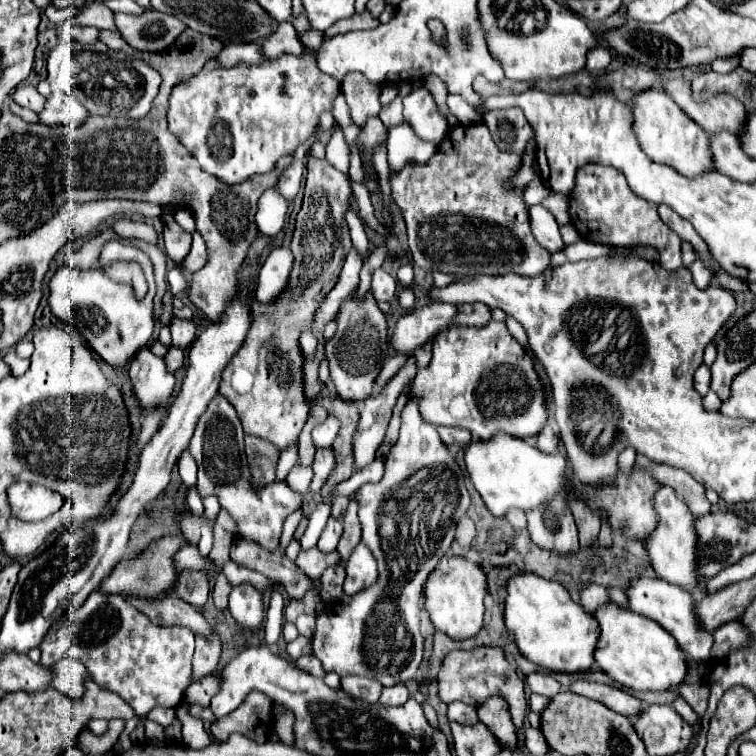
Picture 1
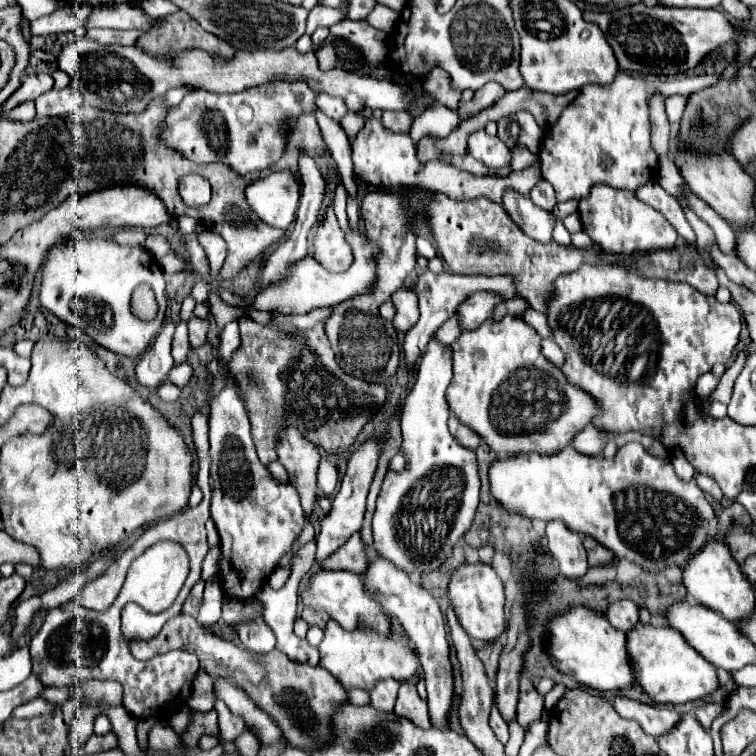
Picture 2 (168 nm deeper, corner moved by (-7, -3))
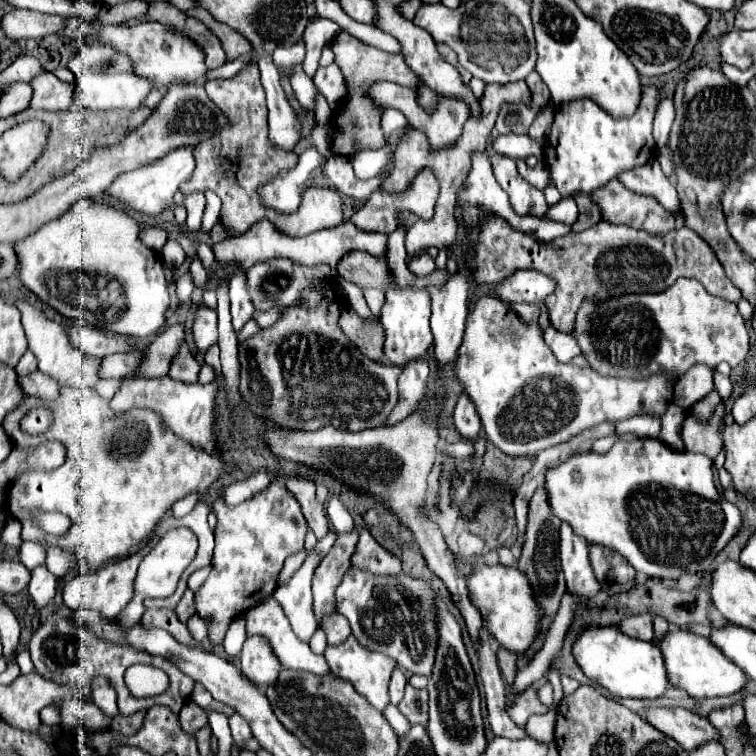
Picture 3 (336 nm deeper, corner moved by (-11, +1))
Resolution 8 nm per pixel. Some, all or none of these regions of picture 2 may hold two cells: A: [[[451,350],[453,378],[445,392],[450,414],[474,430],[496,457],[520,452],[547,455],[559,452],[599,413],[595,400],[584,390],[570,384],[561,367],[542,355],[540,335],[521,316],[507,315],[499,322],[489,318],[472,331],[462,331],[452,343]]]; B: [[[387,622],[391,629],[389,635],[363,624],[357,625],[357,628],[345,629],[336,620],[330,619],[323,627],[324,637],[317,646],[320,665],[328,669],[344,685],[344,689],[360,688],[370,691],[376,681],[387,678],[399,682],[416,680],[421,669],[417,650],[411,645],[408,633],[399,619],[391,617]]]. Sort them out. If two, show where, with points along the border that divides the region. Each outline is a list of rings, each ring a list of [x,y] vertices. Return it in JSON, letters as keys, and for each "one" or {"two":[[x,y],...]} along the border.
{"A":"one","B":"one"}

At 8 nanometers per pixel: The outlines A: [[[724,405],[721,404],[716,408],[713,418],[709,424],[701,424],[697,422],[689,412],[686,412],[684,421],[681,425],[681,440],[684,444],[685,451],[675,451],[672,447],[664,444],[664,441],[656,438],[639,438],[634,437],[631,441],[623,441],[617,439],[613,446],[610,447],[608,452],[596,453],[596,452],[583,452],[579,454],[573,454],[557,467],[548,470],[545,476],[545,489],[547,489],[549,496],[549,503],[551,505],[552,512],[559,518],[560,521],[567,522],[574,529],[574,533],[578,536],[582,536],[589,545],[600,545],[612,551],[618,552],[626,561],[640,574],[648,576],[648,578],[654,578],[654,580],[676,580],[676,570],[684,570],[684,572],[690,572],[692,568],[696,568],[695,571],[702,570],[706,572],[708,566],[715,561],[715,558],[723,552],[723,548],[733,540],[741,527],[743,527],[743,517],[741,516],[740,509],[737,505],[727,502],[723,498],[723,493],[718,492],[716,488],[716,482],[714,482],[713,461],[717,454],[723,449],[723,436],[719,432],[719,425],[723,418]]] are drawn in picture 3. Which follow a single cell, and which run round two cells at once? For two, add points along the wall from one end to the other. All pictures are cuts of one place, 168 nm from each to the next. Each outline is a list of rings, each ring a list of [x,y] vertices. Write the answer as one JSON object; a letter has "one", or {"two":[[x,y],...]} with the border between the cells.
{"A":{"two":[[685,451],[701,453],[712,461]]}}

